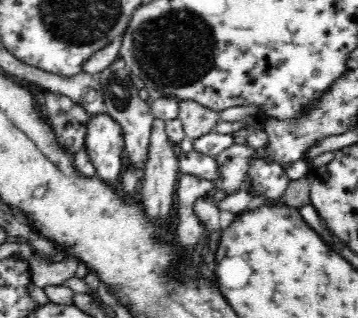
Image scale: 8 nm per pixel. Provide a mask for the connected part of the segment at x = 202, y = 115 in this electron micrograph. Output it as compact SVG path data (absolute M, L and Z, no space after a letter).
M179 100L179 116L186 137L191 140L210 133L218 122L218 112L194 100Z

